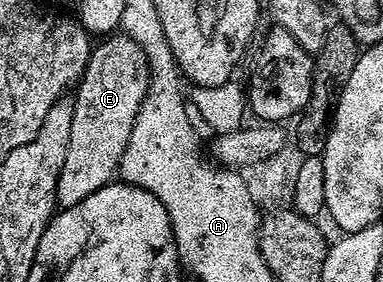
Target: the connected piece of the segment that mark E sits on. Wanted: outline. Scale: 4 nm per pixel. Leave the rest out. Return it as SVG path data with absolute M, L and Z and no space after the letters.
M113 33L102 38L101 43L92 48L87 64L83 69L81 89L73 107L71 121L71 137L67 141L67 153L57 178L56 202L62 208L79 202L84 195L98 191L114 178L121 166L121 157L126 149L126 141L133 128L133 121L148 82L149 71L145 65L145 57L135 41L131 41L123 33Z

